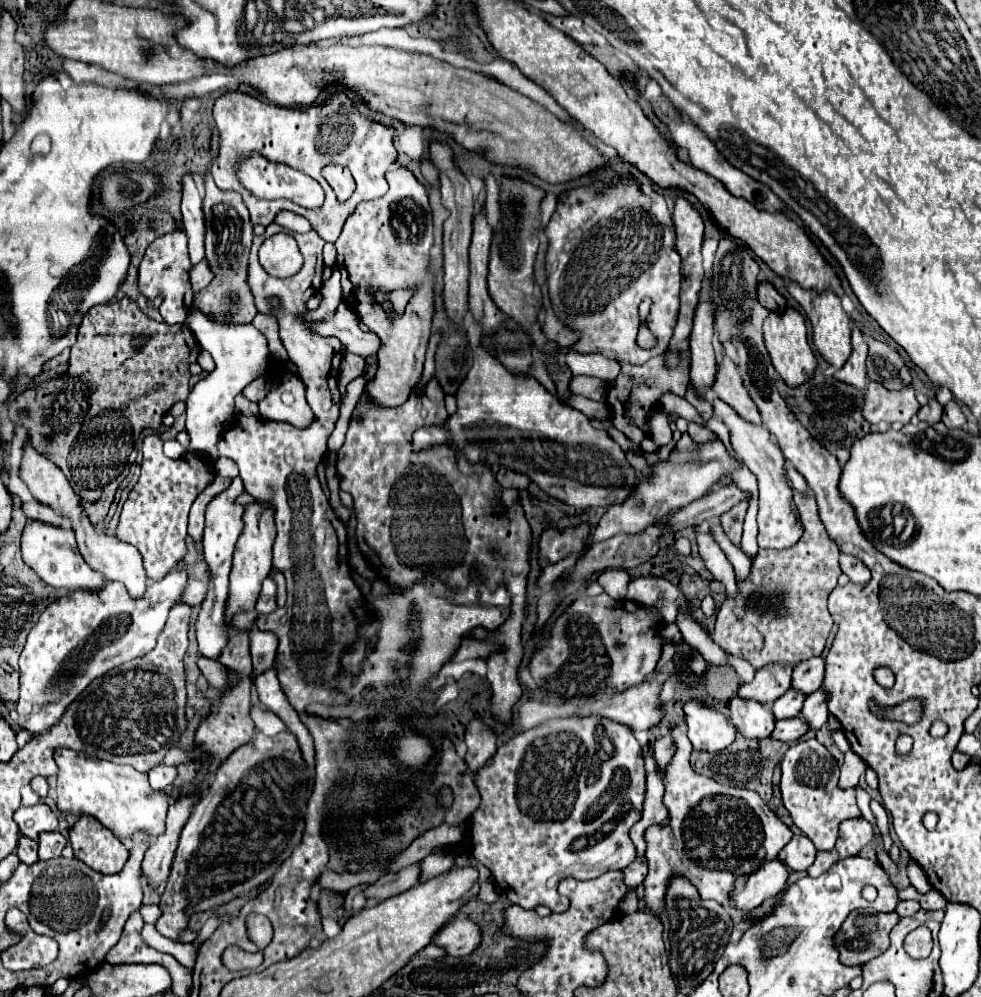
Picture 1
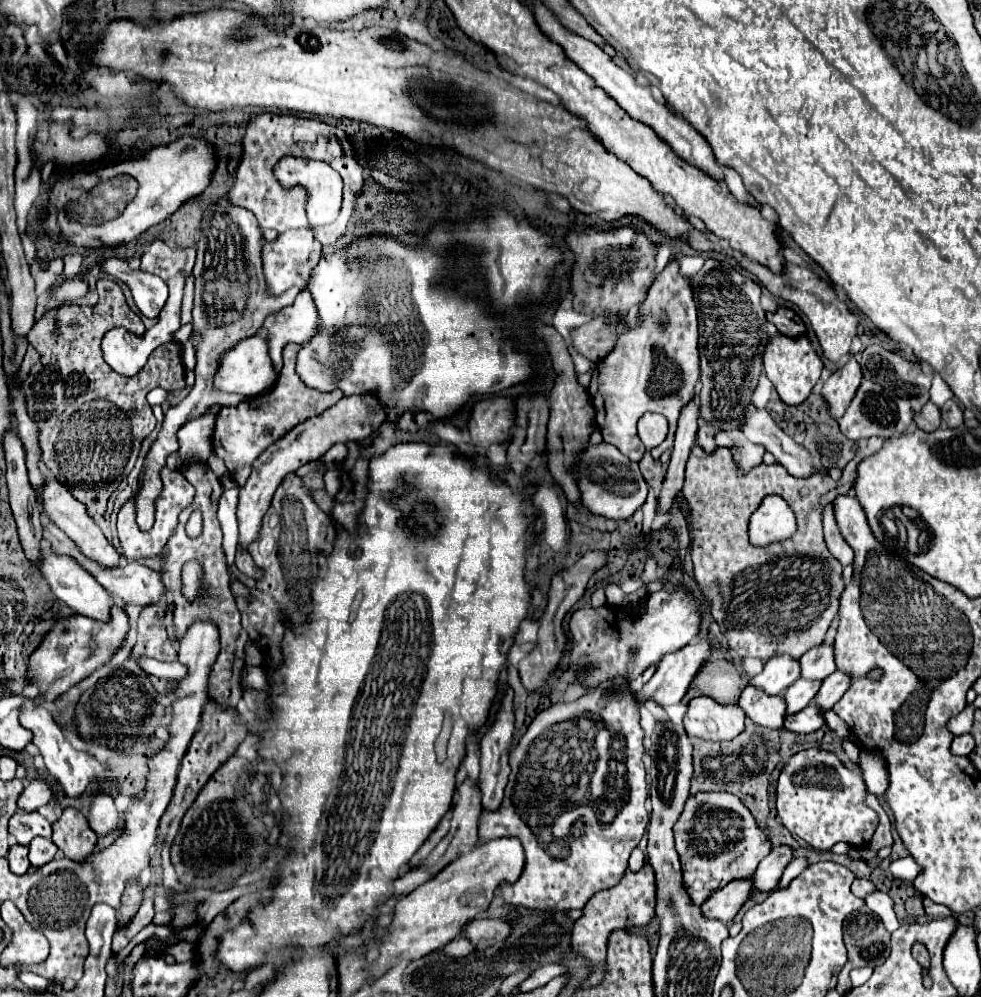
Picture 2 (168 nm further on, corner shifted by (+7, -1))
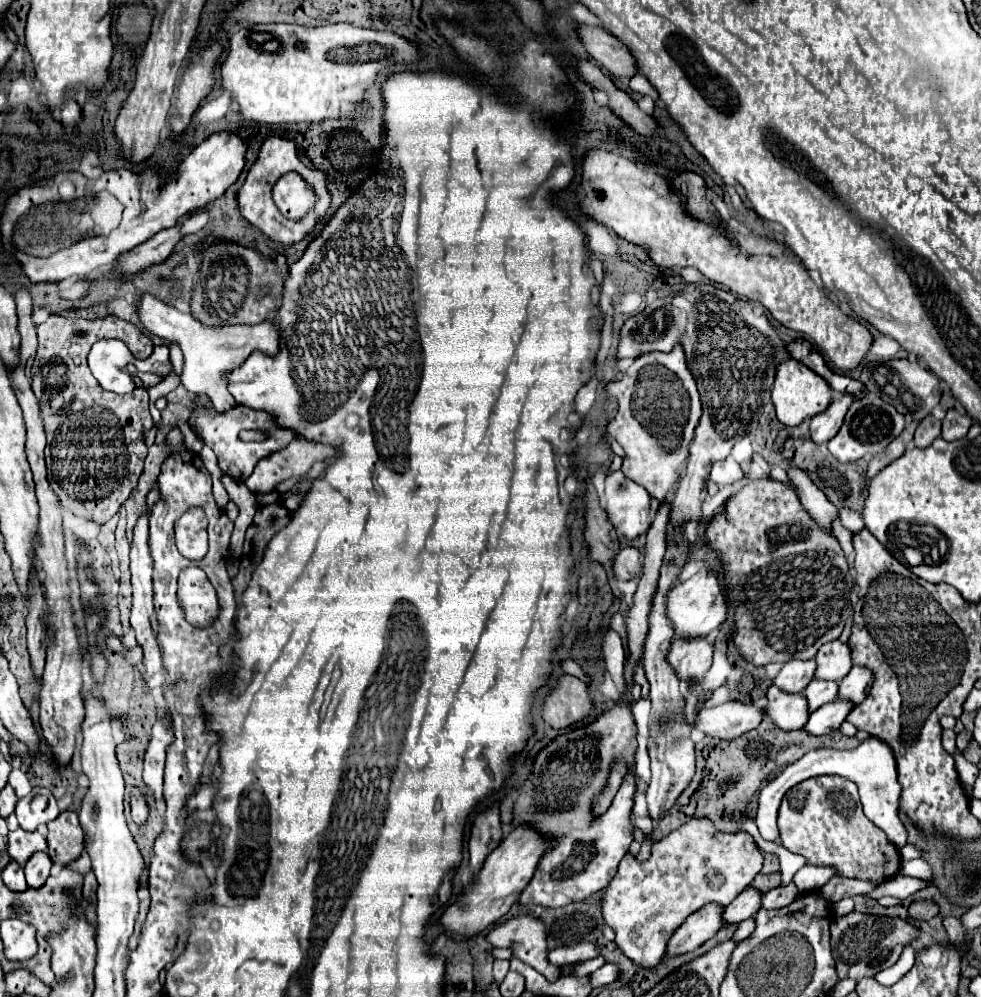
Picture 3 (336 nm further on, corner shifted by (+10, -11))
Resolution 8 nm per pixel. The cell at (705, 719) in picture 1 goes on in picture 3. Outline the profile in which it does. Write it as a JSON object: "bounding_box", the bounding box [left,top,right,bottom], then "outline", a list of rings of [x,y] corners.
{"bounding_box":[696,701,766,739],"outline":[[[728,701],[712,709],[700,711],[700,719],[696,719],[696,727],[704,731],[710,737],[722,737],[722,739],[736,739],[744,735],[746,731],[756,729],[766,711],[756,705],[746,705],[740,701]]]}

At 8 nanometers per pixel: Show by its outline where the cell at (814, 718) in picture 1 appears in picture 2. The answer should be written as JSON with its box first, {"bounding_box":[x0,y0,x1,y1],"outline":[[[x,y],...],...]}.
{"bounding_box":[813,671,849,711],"outline":[[[839,671],[831,673],[827,679],[823,679],[821,689],[813,699],[813,705],[819,705],[821,711],[829,711],[835,705],[835,701],[843,697],[843,693],[847,691],[847,685],[849,685],[849,677],[845,673],[839,673]]]}

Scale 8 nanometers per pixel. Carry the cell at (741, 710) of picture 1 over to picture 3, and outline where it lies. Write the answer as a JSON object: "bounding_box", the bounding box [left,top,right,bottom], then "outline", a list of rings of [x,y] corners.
{"bounding_box":[768,687,808,731],"outline":[[[778,687],[768,689],[768,717],[784,731],[802,729],[808,721],[808,701],[802,693],[786,693]]]}

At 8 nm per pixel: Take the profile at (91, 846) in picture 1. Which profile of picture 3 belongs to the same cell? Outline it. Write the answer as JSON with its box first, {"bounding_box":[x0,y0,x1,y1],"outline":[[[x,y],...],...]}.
{"bounding_box":[48,811,84,865],"outline":[[[64,811],[48,823],[48,855],[54,863],[68,865],[80,857],[84,849],[84,831],[74,811]]]}

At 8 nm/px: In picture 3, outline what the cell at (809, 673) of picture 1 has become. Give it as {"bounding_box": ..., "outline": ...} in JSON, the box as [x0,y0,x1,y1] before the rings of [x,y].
{"bounding_box":[816,641,854,679],"outline":[[[832,641],[820,647],[816,661],[820,663],[816,669],[816,679],[844,679],[854,665],[850,645],[842,641]]]}

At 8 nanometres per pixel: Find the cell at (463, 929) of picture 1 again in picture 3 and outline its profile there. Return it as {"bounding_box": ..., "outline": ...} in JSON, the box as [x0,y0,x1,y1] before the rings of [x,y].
{"bounding_box":[488,915,560,981],"outline":[[[518,915],[488,933],[488,943],[494,947],[510,947],[514,957],[534,967],[548,981],[560,977],[560,967],[548,961],[548,943],[544,923],[534,915]]]}

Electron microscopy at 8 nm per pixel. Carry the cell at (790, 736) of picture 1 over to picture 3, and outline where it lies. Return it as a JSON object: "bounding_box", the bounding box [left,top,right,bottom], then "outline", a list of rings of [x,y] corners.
{"bounding_box":[804,701,854,735],"outline":[[[852,701],[826,703],[824,707],[812,711],[812,715],[810,715],[810,719],[808,719],[804,729],[810,731],[812,735],[826,735],[826,733],[838,731],[852,709],[854,709]]]}

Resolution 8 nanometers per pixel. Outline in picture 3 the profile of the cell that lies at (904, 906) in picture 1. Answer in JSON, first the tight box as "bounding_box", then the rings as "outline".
{"bounding_box":[908,899,940,921],"outline":[[[924,899],[924,901],[914,901],[908,911],[910,911],[910,915],[912,915],[914,919],[926,921],[926,919],[936,917],[940,909],[938,909],[938,905],[936,905],[932,899]]]}

